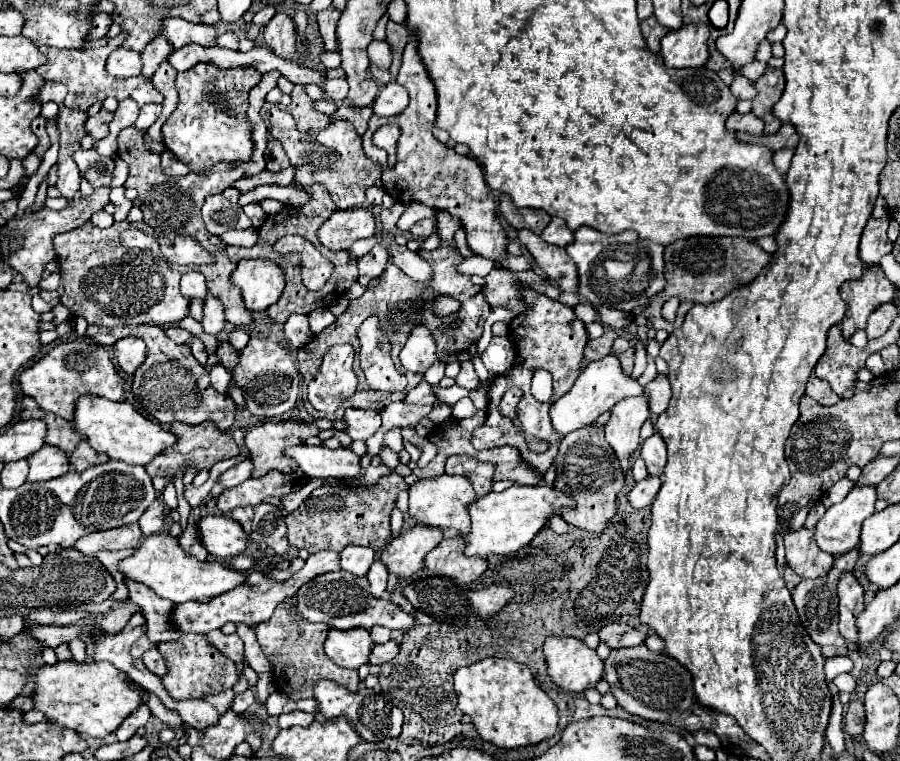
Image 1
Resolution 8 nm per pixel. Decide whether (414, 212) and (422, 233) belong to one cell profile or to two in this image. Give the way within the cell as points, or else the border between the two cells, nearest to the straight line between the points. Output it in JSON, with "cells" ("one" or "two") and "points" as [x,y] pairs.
{"cells":"two","points":[[407,234],[408,231],[411,229],[411,226],[413,226],[413,224],[416,224],[417,222],[420,222],[421,220],[427,218],[435,217]]}

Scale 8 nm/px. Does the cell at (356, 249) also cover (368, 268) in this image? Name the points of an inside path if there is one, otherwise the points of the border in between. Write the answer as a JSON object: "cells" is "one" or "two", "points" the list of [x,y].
{"cells":"two","points":[[356,259],[358,259],[358,257],[364,256],[365,254],[368,254],[373,249],[373,246],[376,243],[380,243],[382,241]]}

